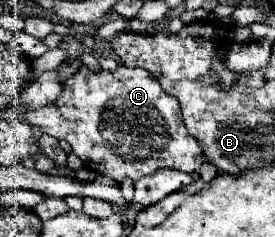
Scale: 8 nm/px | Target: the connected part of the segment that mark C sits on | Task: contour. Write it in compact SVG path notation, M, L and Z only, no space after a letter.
M85 66L63 84L59 98L39 110L29 110L25 118L43 130L43 134L67 140L83 164L95 170L99 176L111 178L115 184L123 184L125 178L137 182L143 176L153 176L161 168L173 168L193 174L203 164L203 152L199 142L183 126L179 104L173 96L165 94L161 84L147 74L147 70L119 66L115 72L91 72Z

